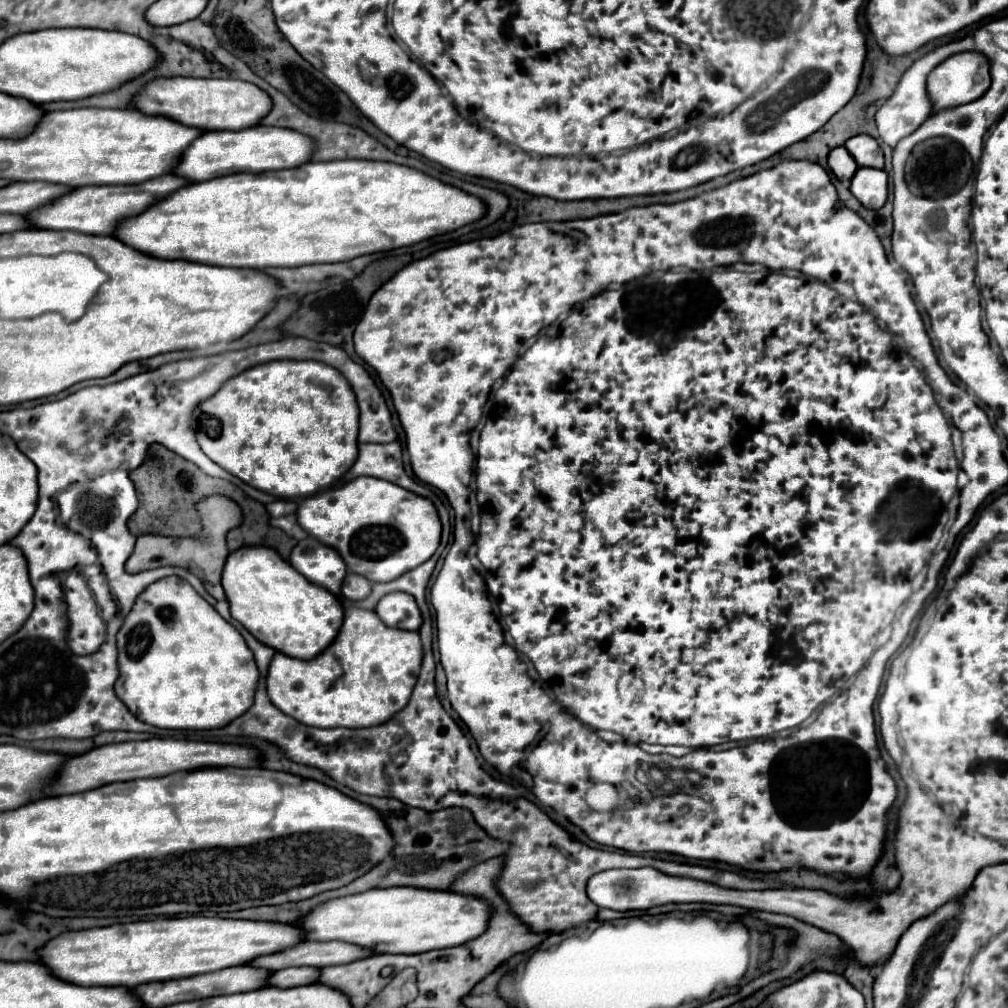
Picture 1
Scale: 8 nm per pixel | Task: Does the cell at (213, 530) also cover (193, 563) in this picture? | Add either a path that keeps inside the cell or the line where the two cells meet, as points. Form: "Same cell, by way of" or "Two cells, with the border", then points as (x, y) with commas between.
Same cell, by way of (207, 547)

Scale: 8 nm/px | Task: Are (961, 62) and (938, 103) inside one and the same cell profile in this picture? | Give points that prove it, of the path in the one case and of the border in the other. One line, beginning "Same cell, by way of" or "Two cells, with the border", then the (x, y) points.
Same cell, by way of (945, 97)

